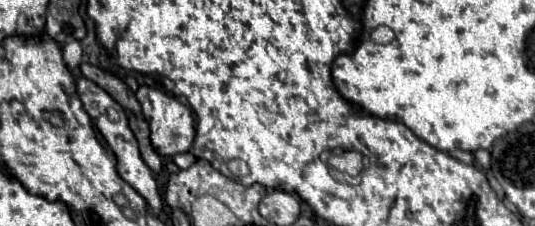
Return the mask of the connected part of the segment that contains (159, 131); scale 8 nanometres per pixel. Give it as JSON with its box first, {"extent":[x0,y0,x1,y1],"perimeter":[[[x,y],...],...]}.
{"extent":[135,87,195,157],"perimeter":[[[139,87],[139,91],[135,93],[137,101],[141,103],[143,109],[143,117],[149,123],[151,129],[151,143],[153,149],[161,155],[161,157],[173,157],[177,153],[185,153],[191,149],[193,145],[193,137],[195,137],[195,127],[193,127],[193,115],[191,109],[187,105],[183,105],[177,97],[173,97],[167,91],[161,89],[153,89],[153,87]]]}

